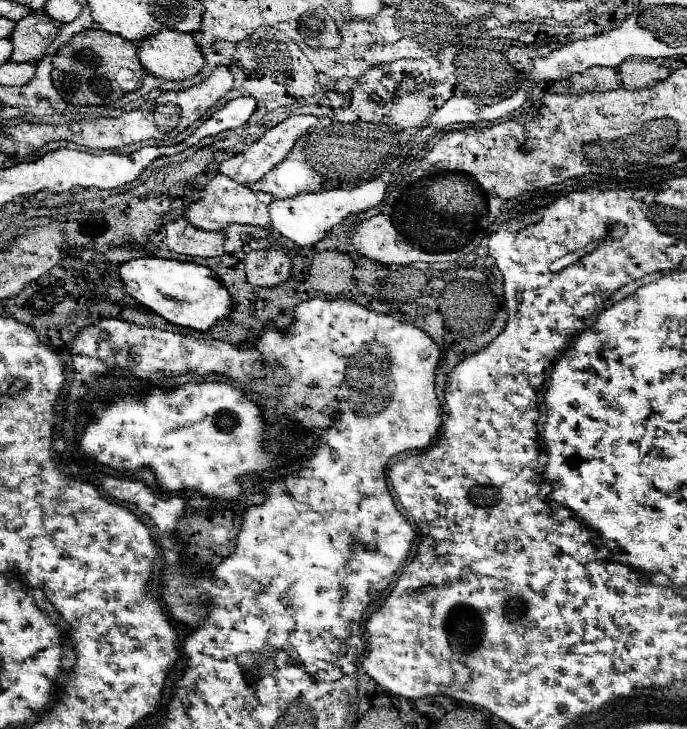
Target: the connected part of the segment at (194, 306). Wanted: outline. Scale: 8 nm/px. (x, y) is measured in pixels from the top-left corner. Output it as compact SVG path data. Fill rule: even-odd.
M159 257L129 259L119 265L119 277L127 295L179 327L207 331L217 319L227 317L231 311L231 297L227 289L211 269L197 263Z

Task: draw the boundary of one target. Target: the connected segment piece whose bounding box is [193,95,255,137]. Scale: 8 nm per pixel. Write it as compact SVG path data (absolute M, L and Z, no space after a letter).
M251 95L231 99L221 109L217 109L209 119L205 119L193 135L211 137L211 135L217 135L221 131L241 127L243 123L247 123L247 119L251 117L253 111L255 111L255 99Z

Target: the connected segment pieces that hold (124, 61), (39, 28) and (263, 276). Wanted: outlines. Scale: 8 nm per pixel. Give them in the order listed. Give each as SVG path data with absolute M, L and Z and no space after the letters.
M85 29L53 55L53 85L71 105L111 105L121 95L141 87L147 71L137 59L137 45L101 29Z
M31 11L27 17L19 19L11 33L13 53L11 61L35 63L53 41L59 31L59 23L53 23L43 11Z
M261 249L247 253L245 273L251 285L271 287L291 277L292 261L285 249Z

